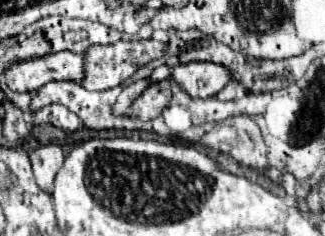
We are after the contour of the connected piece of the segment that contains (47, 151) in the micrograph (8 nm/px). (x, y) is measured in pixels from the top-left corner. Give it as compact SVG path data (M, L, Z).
M57 144L41 146L35 152L31 152L29 158L31 158L31 164L33 164L33 174L35 174L37 186L43 192L51 194L55 174L59 172L59 168L61 168L61 164L65 160L61 146L57 146Z

